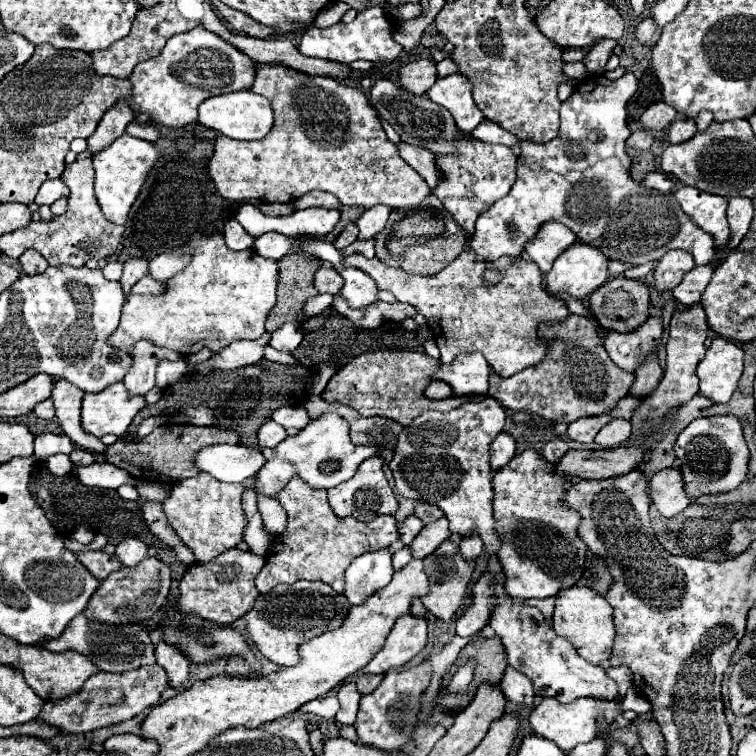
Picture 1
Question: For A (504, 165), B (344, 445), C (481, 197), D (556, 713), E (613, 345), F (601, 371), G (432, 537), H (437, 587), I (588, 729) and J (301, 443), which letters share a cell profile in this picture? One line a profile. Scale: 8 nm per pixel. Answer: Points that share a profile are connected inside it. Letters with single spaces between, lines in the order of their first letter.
A C
B J
D I
E
F
G
H

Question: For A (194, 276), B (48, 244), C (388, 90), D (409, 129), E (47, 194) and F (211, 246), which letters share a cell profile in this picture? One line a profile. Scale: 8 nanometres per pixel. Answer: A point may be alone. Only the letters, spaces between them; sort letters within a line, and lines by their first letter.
A F
B
C D
E

